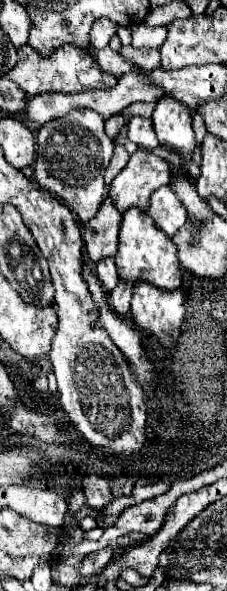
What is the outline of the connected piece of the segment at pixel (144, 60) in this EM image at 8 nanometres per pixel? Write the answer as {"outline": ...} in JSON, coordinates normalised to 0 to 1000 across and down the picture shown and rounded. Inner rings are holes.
{"outline":[[[555,76],[524,90],[546,100],[590,103],[608,113],[634,113],[643,120],[705,113],[705,83],[599,83],[581,76]]]}

